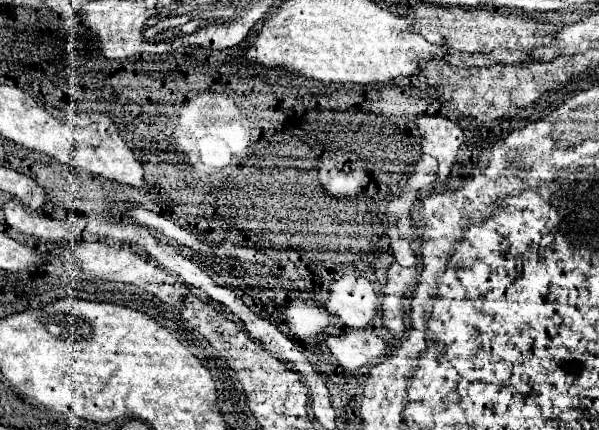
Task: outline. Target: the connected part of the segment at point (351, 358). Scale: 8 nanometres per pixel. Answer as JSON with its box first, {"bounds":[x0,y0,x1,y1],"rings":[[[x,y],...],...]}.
{"bounds":[325,328,386,370],"rings":[[[353,328],[339,336],[325,336],[325,343],[344,370],[356,370],[380,362],[386,342],[370,330]]]}

